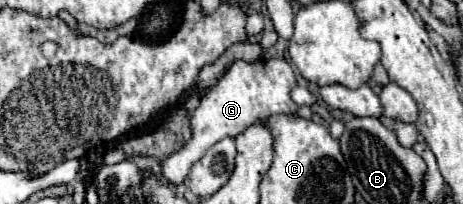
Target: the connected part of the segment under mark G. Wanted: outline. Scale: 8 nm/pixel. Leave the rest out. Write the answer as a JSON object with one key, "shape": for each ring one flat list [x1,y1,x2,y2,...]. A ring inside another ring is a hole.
{"shape":[[283,58,271,60,235,60,221,80,207,88,201,96,201,104,191,116,191,132,193,138,179,150,169,156,161,166,161,176,173,184,181,184,183,178,189,174,189,168,195,160,199,160,213,144,223,138,235,138,245,128,259,124,263,118,273,114,295,114,297,104,291,100,291,90,297,86,295,72,291,64]]}

